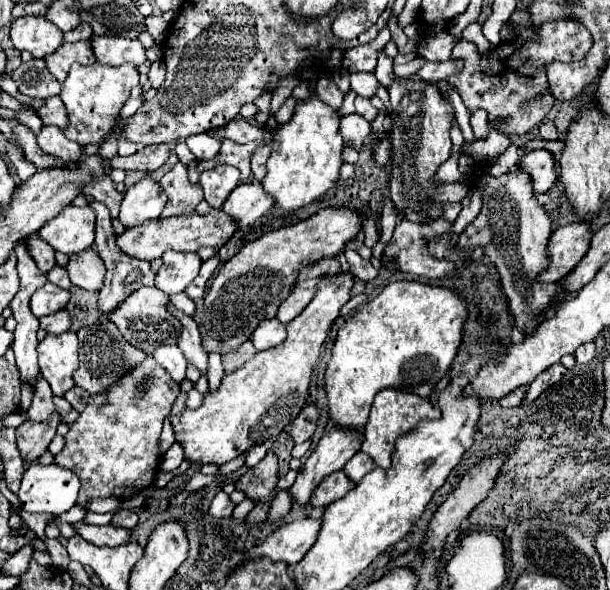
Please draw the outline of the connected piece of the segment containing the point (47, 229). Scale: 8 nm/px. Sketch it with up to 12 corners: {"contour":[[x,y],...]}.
{"contour":[[69,205],[39,229],[55,251],[73,255],[93,245],[97,215]]}

